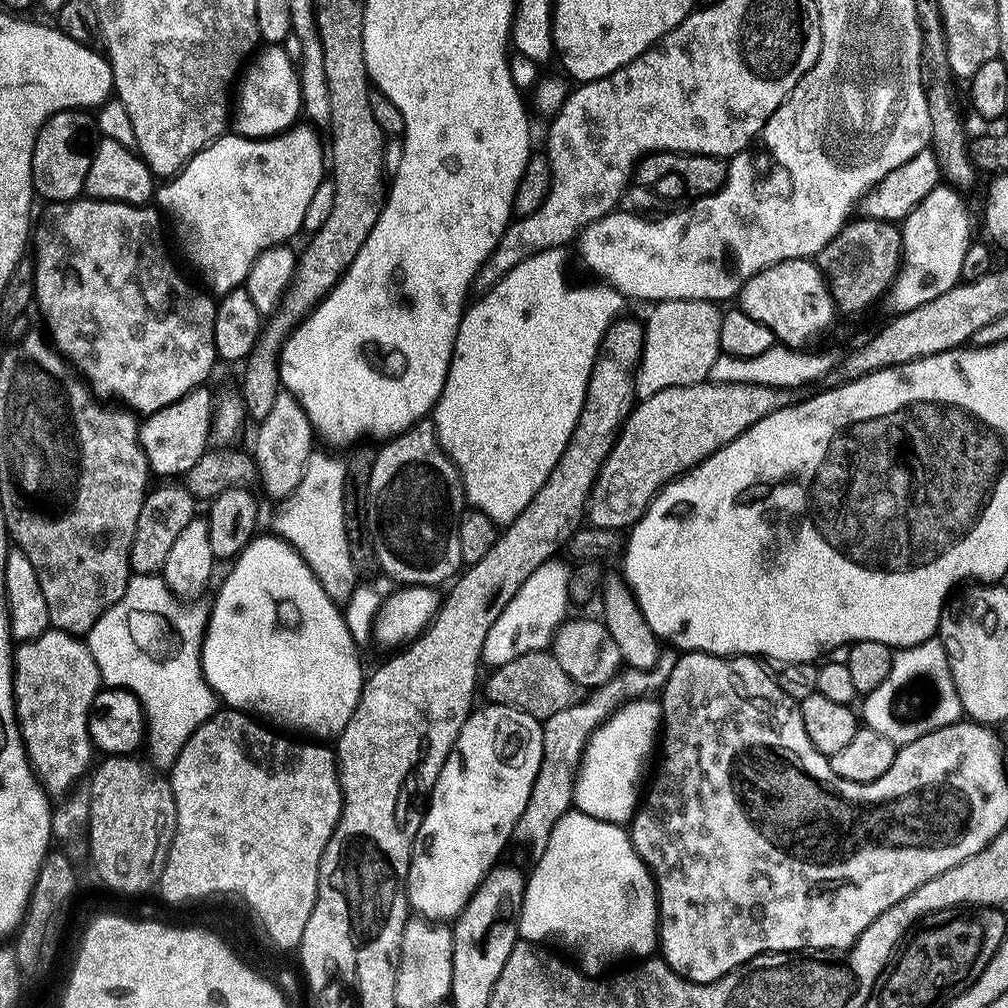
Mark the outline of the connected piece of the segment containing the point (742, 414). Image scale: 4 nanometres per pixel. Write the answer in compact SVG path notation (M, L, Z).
M711 382L703 386L695 384L681 388L667 388L654 394L654 398L640 400L621 428L616 444L602 466L600 477L597 478L592 496L588 500L587 523L593 528L610 530L617 534L623 533L623 528L625 530L635 528L636 523L647 514L653 498L667 484L671 484L685 472L691 472L718 450L730 446L730 442L736 441L742 434L749 432L754 425L762 422L762 418L770 418L770 414L790 408L797 402L797 393L790 388Z

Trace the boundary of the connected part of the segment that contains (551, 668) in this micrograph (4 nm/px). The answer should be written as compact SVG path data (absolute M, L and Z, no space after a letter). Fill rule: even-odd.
M551 651L535 652L534 654L522 654L522 658L514 658L514 662L506 662L506 666L495 669L491 673L492 677L487 677L486 683L483 685L482 692L488 695L487 703L489 705L497 704L498 706L506 706L513 708L519 712L530 714L538 721L546 721L554 718L554 714L562 714L562 710L566 710L571 704L577 703L578 687L574 679L562 670L561 666L555 660Z

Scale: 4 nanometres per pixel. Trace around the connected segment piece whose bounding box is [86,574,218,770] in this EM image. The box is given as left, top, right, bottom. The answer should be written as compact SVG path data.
M133 575L122 602L115 604L86 637L94 662L98 662L101 681L107 687L133 692L140 700L148 718L146 752L152 755L151 763L160 770L170 770L176 765L186 742L218 711L218 697L204 676L204 634L208 631L210 612L200 604L181 602L168 588L163 575Z

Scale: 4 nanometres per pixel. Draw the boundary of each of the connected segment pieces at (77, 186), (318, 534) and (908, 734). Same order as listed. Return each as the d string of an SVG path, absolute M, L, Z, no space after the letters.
M83 111L59 112L44 123L36 139L32 163L32 187L35 195L44 202L68 204L85 195L86 178L90 174L94 139L88 133L88 120Z
M313 451L310 462L306 462L306 474L296 493L283 501L284 509L276 516L274 532L291 548L300 551L301 560L311 566L330 598L344 606L358 587L358 569L351 557L346 526L348 465L343 459L320 451Z
M933 638L913 648L897 651L892 657L890 678L878 686L878 690L866 697L864 703L863 723L874 729L882 738L890 738L898 746L918 742L918 738L926 738L926 734L934 734L943 728L960 724L965 719L962 698L958 698L958 690L954 686L954 678L950 670L950 660L939 639Z

